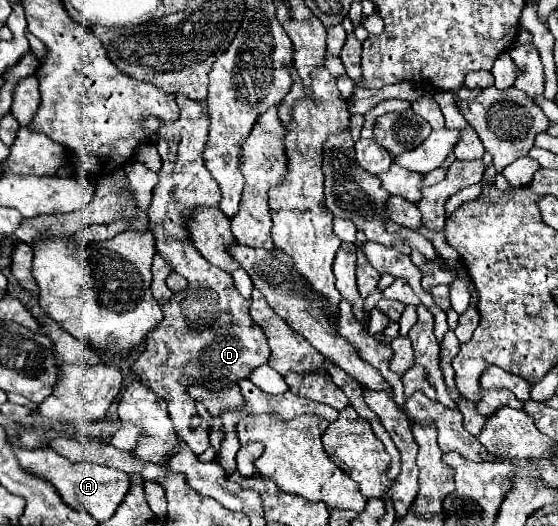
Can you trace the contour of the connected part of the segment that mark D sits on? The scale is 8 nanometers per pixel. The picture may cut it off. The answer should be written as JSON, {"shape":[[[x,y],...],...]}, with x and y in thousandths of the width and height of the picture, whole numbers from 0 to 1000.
{"shape":[[[314,179],[314,194],[321,202],[321,224],[306,236],[292,236],[281,255],[285,262],[281,285],[292,304],[292,319],[285,323],[285,346],[274,357],[274,384],[263,403],[267,403],[267,441],[278,452],[281,483],[303,502],[310,521],[328,525],[339,540],[332,551],[310,555],[299,574],[285,578],[292,593],[292,612],[260,646],[260,665],[235,692],[235,707],[253,726],[260,726],[281,753],[296,757],[303,791],[310,806],[317,806],[317,829],[357,867],[375,848],[375,817],[367,806],[357,806],[353,814],[342,810],[342,795],[349,791],[353,779],[349,779],[349,760],[339,757],[332,734],[339,734],[339,726],[360,726],[360,734],[382,734],[382,741],[389,741],[389,734],[396,734],[403,719],[410,719],[410,726],[443,719],[461,696],[478,688],[482,658],[471,627],[446,605],[446,570],[428,563],[428,555],[418,544],[414,521],[403,521],[400,513],[389,513],[389,506],[367,498],[367,490],[360,490],[360,483],[353,483],[353,475],[339,468],[339,452],[332,452],[335,399],[346,392],[389,392],[396,380],[396,361],[364,312],[364,285],[371,278],[375,228],[378,228],[371,194],[367,190],[353,194],[324,179]]]}

